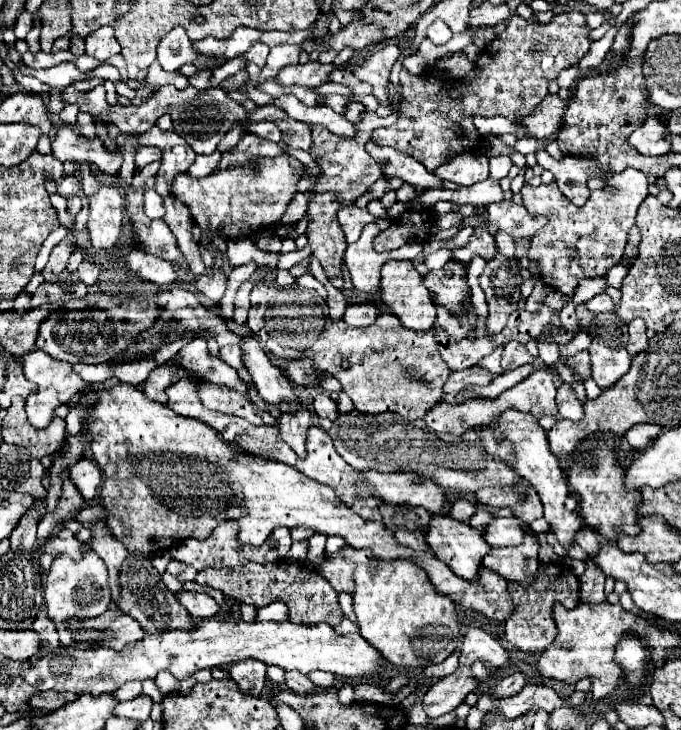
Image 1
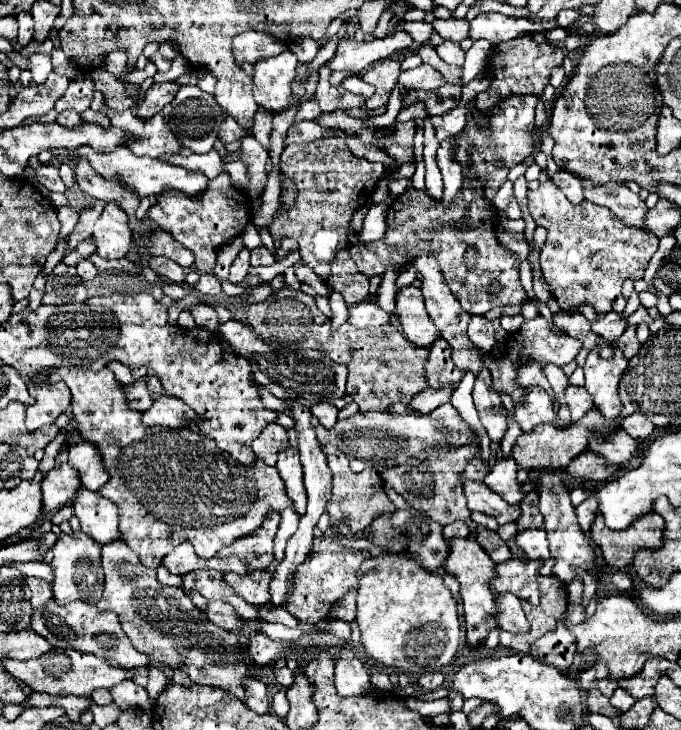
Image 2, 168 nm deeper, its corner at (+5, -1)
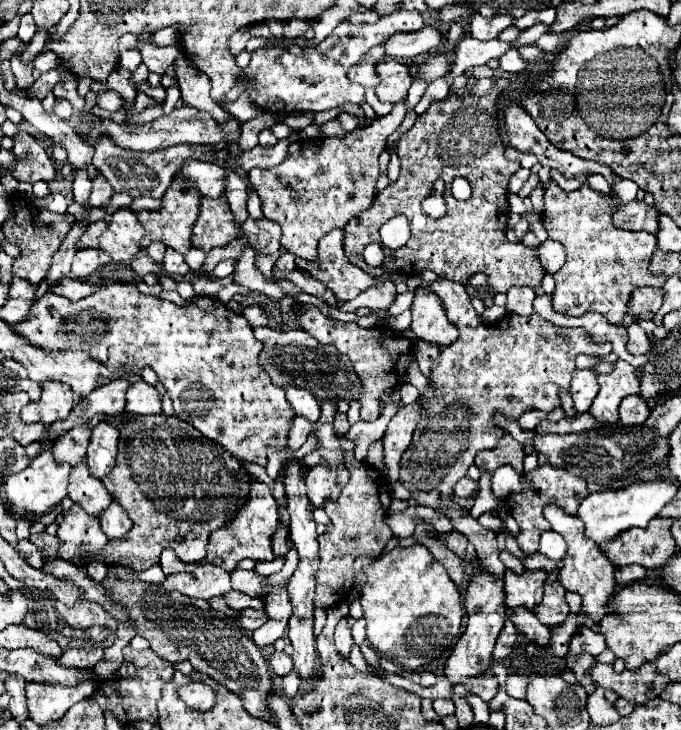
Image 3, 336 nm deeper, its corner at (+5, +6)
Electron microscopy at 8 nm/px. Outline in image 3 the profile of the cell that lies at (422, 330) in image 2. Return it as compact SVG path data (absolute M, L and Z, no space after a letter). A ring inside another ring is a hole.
M429 287L417 289L411 305L411 313L413 313L411 331L419 339L441 347L447 347L453 341L457 341L459 337L457 327L449 323L449 319L445 317L445 307L441 305L441 299Z

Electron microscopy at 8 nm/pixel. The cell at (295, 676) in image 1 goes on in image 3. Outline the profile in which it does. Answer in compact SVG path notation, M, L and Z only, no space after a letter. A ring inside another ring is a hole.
M275 651L271 655L271 667L273 667L273 671L277 675L283 677L283 675L287 675L293 669L293 659L289 655L285 655L283 651Z

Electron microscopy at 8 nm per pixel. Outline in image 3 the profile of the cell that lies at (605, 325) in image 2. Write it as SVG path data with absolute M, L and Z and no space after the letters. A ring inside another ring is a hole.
M635 289L633 297L631 297L631 315L643 315L643 313L657 313L659 307L663 305L663 289Z

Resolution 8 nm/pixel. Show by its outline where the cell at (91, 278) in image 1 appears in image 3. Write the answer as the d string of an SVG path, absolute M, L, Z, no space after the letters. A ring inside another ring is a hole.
M79 249L73 261L71 275L77 279L83 279L83 277L89 277L97 267L99 267L97 249Z

